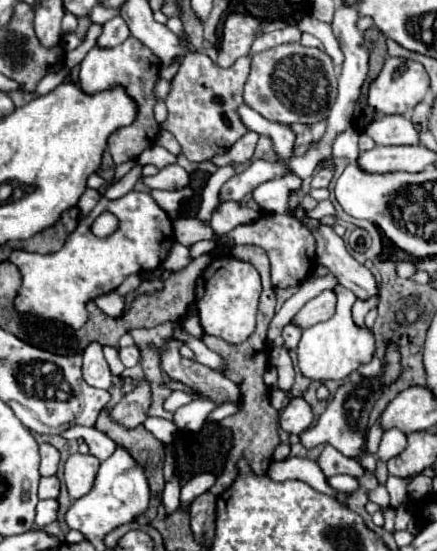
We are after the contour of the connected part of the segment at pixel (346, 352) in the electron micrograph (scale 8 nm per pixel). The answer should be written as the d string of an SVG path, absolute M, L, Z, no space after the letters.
M343 285L333 289L337 293L337 311L331 319L313 325L303 331L303 337L297 345L297 365L301 373L315 381L329 381L329 379L345 379L351 375L359 365L369 363L375 355L375 337L369 327L359 327L353 321L351 307L357 301L355 293Z

